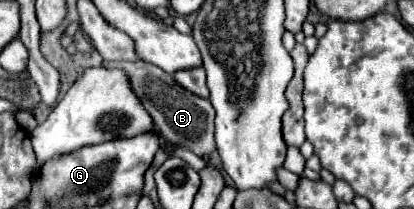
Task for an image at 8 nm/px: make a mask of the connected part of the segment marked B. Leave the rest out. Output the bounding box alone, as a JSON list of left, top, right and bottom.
[103,61,215,157]

